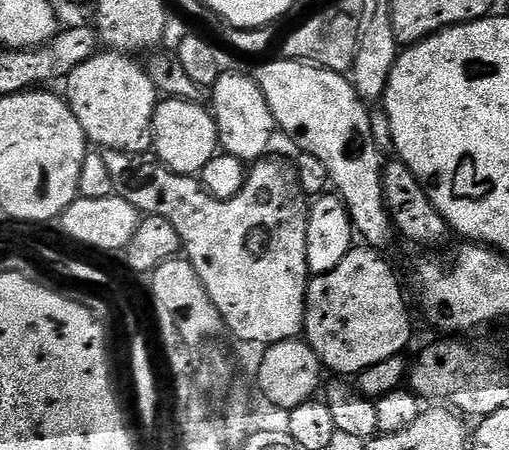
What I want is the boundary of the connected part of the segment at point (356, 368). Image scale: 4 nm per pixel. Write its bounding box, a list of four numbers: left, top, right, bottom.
[303,244,411,376]

